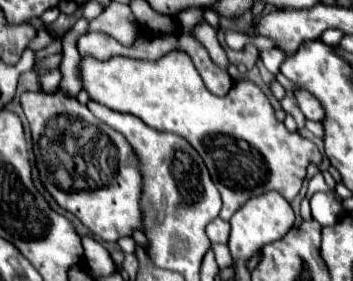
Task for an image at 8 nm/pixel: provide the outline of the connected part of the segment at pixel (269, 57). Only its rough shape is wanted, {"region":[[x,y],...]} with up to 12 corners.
{"region":[[262,49],[260,59],[272,75],[278,75],[286,57],[282,51]]}

